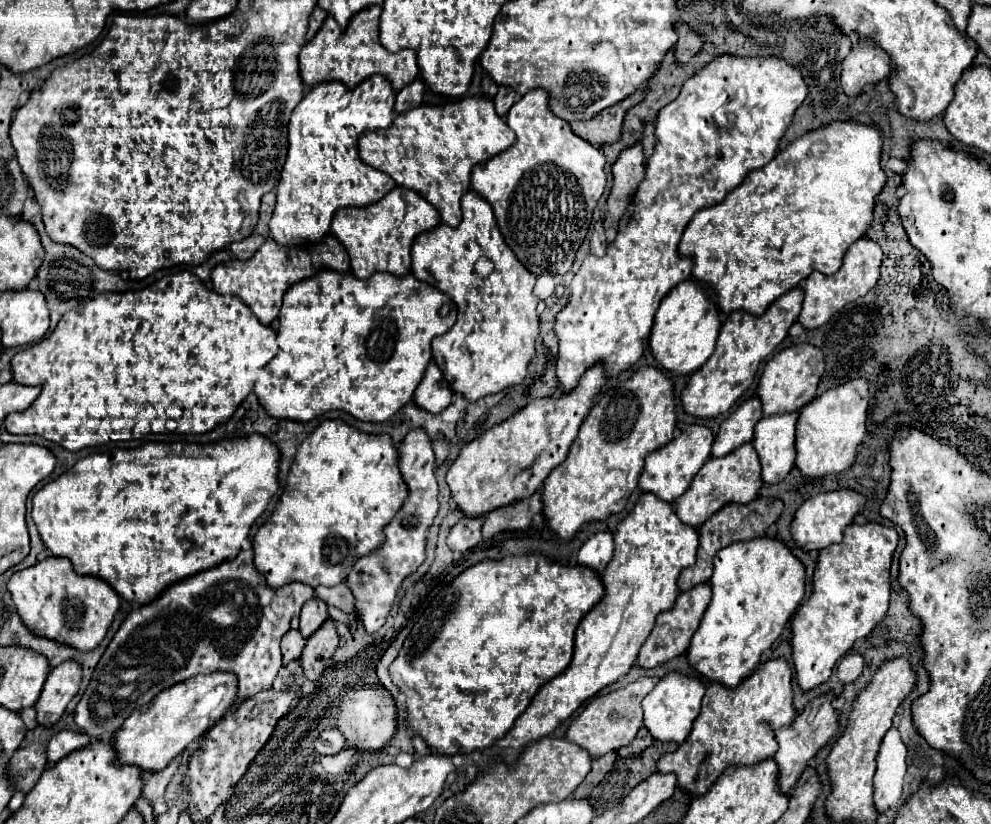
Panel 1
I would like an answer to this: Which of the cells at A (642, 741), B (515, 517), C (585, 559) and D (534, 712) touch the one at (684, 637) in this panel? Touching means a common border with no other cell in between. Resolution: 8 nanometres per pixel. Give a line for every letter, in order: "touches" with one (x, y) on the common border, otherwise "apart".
A: apart
B: apart
C: apart
D: touches (654, 625)

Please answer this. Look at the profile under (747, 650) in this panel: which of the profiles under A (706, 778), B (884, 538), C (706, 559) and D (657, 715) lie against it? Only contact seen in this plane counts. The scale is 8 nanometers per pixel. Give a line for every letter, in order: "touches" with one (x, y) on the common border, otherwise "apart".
A: touches (739, 682)
B: touches (796, 610)
C: touches (728, 545)
D: touches (702, 677)

